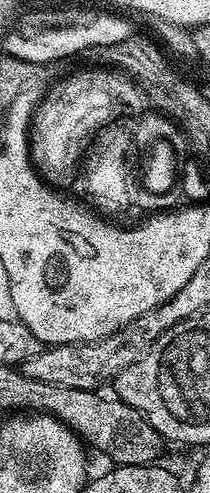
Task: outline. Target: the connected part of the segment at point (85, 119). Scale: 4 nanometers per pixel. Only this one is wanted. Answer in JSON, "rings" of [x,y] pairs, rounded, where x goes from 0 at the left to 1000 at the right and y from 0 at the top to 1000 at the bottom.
{"rings":[[[533,138],[490,140],[381,142],[367,150],[324,150],[305,160],[290,156],[252,164],[205,185],[171,223],[152,227],[143,310],[157,331],[181,333],[186,343],[190,337],[210,343],[210,367],[252,381],[338,377],[381,349],[395,308],[448,258],[471,256],[471,245],[505,245],[510,237],[614,229],[624,215],[610,213],[648,199],[652,185],[624,156]]]}

